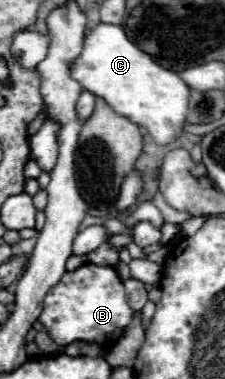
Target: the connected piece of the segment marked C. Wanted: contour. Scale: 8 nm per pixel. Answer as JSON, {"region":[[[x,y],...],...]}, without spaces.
{"region":[[[98,24],[86,36],[84,50],[72,66],[72,76],[84,90],[104,98],[114,112],[144,128],[156,144],[170,144],[184,132],[190,88],[176,72],[162,68],[132,44],[122,26]]]}

